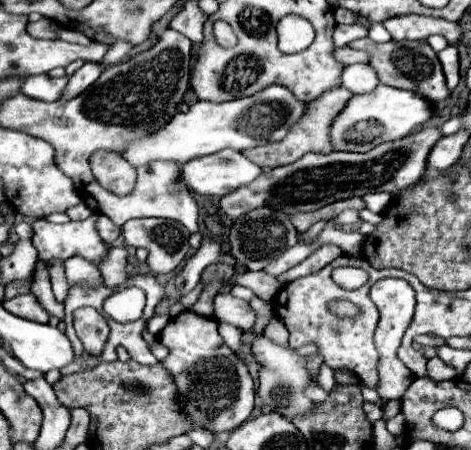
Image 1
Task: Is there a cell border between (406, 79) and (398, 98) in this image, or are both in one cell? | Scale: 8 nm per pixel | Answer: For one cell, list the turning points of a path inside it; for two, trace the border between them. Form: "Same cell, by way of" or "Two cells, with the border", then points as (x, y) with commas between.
Two cells, with the border (381, 84), (397, 87), (398, 89), (407, 89), (413, 91), (414, 93), (422, 94), (422, 97), (425, 97), (428, 101), (431, 101), (433, 104)

